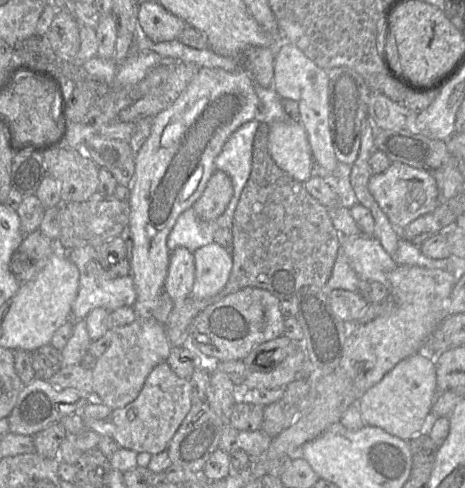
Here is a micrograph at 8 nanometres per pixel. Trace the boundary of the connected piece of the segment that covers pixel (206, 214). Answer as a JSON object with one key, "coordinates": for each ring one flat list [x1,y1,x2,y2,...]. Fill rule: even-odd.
{"coordinates":[[215,170,204,192,193,204,198,218,202,221,214,221,223,214,233,196,233,184,224,171]]}

